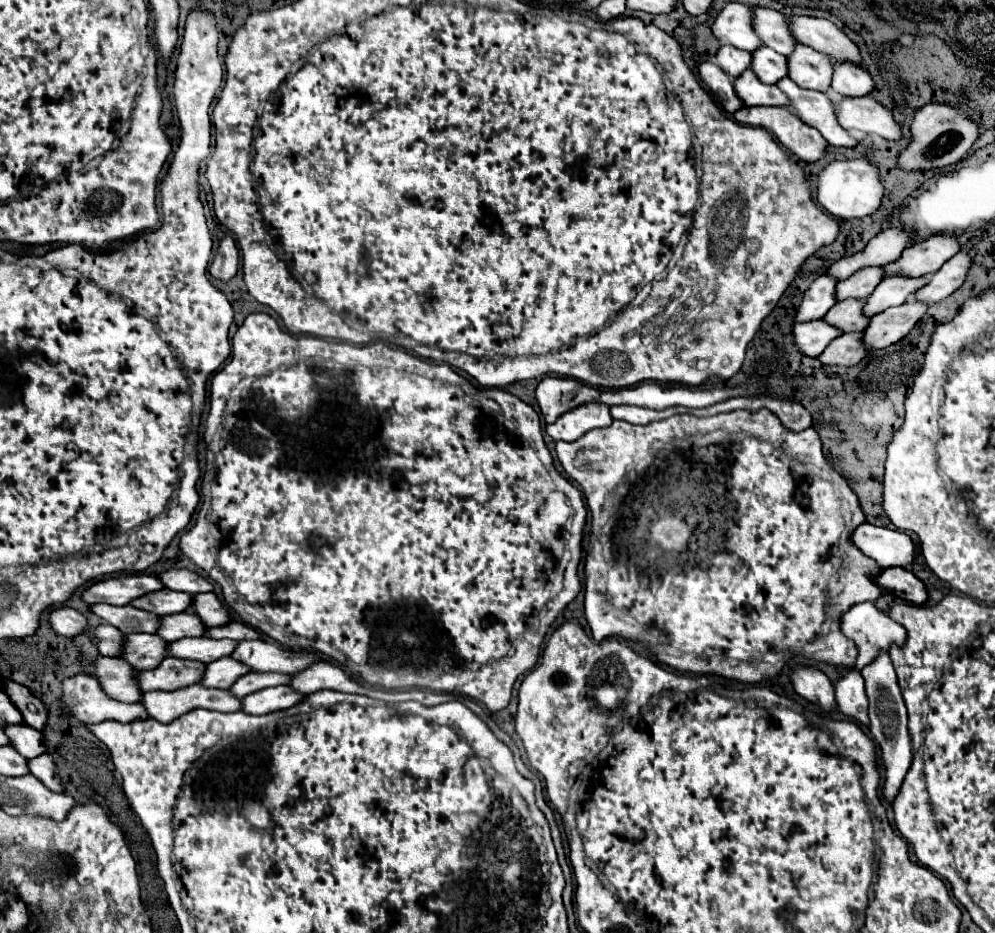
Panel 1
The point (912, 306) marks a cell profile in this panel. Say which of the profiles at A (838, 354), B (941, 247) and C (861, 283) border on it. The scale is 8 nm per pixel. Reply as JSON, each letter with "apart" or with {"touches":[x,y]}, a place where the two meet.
{"A":{"touches":[863,343]},"B":"apart","C":"apart"}

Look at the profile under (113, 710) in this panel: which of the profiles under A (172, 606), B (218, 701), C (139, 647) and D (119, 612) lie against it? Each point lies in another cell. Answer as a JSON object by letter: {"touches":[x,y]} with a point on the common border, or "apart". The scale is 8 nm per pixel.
{"A":"apart","B":{"touches":[145,709]},"C":"apart","D":"apart"}

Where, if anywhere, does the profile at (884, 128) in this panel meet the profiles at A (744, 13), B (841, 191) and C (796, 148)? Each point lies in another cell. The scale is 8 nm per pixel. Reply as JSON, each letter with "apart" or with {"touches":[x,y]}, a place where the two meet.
{"A":"apart","B":"apart","C":"apart"}

